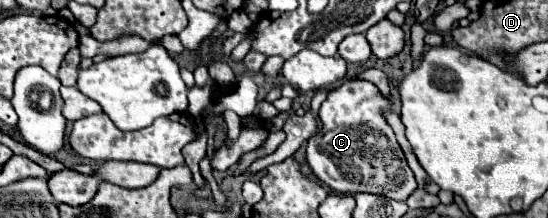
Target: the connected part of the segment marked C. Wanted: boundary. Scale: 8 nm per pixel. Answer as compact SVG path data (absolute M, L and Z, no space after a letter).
M346 79L340 87L328 91L326 101L322 103L322 129L308 139L306 163L310 165L312 173L338 195L376 193L394 201L406 201L410 193L414 193L416 179L406 163L392 127L388 127L384 121L384 109L392 109L392 99L384 97L376 85L364 79Z

